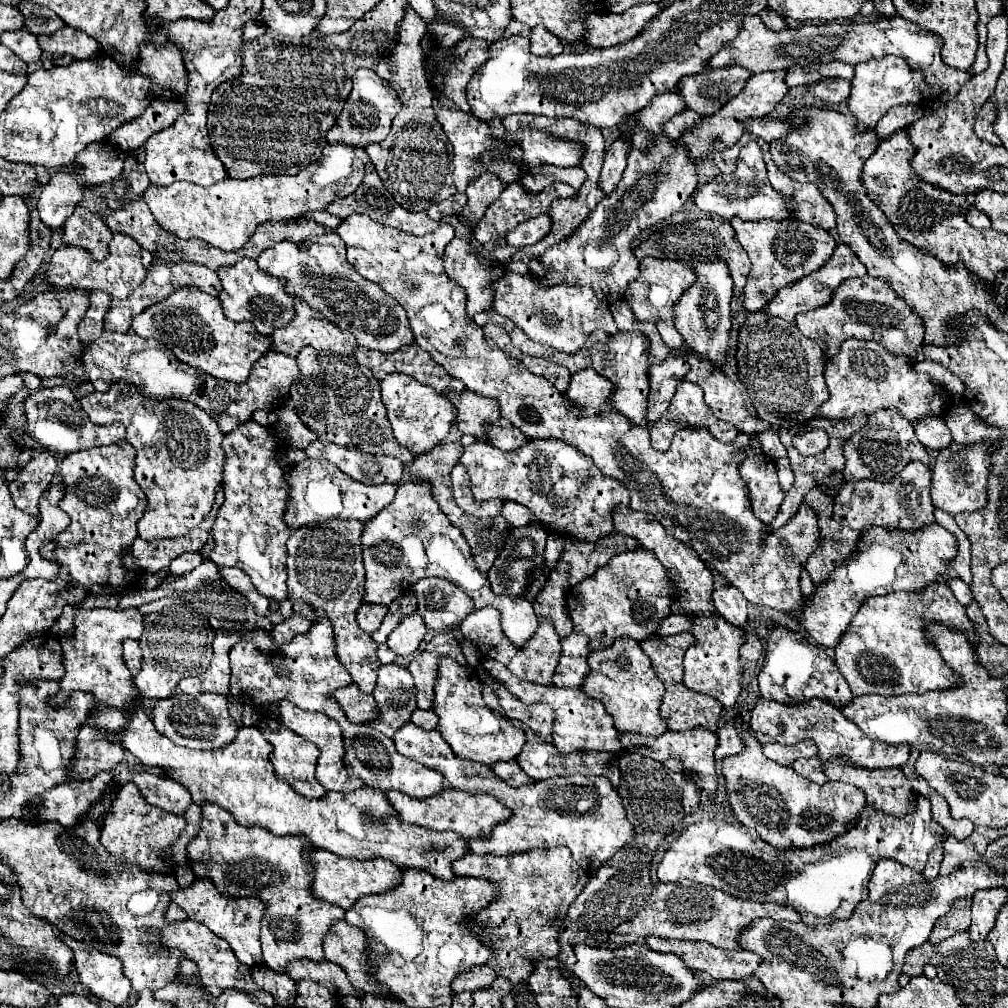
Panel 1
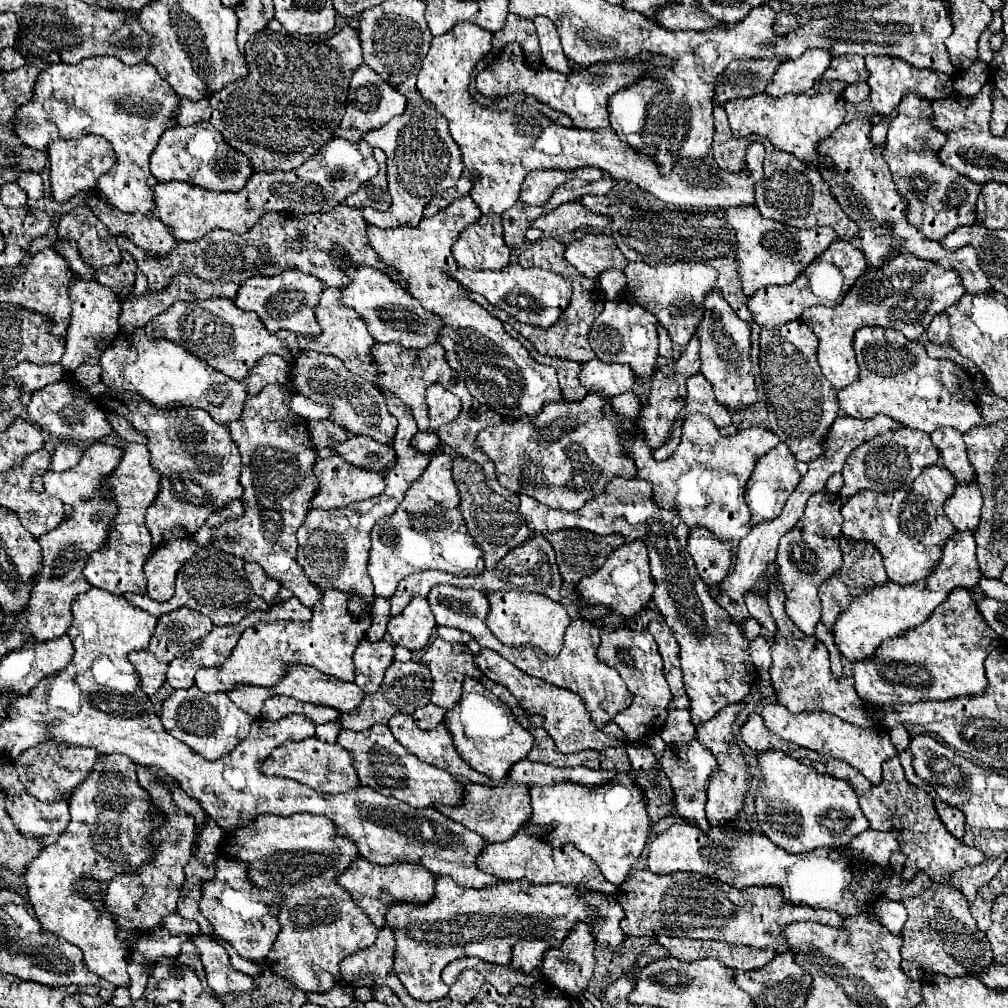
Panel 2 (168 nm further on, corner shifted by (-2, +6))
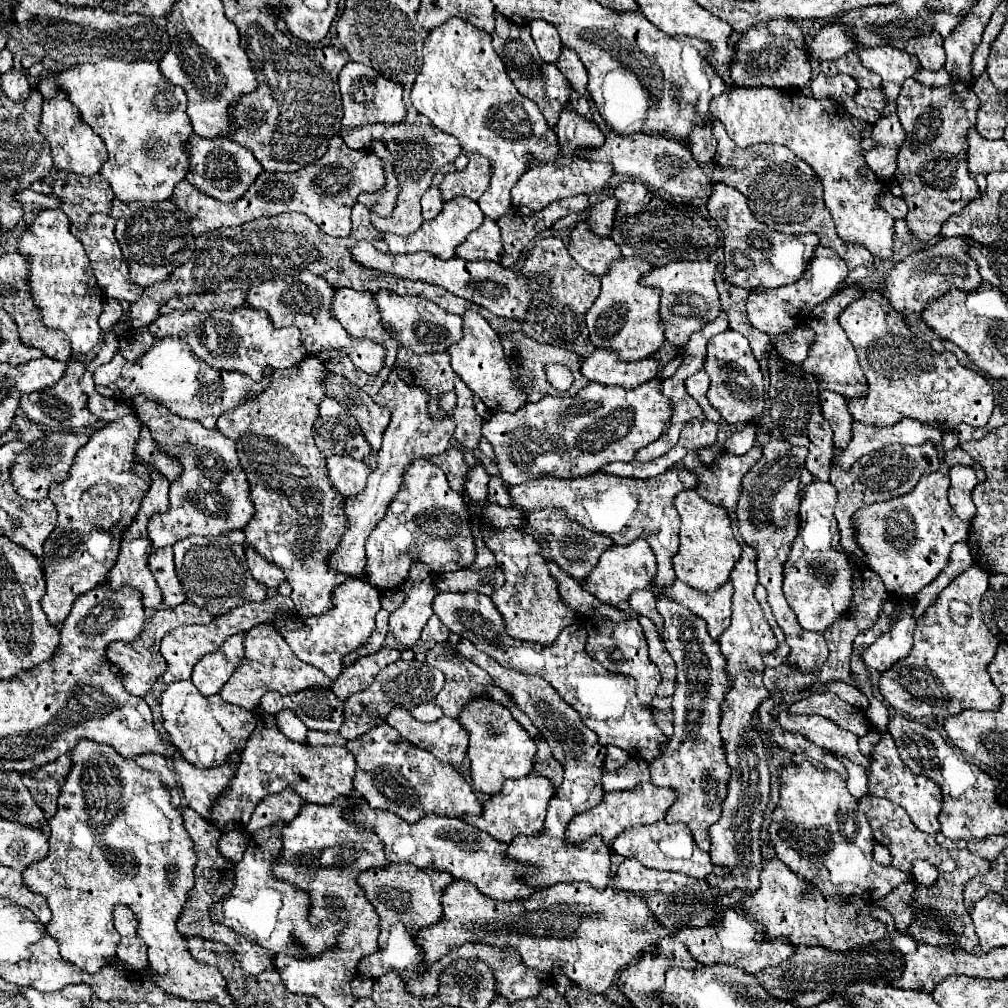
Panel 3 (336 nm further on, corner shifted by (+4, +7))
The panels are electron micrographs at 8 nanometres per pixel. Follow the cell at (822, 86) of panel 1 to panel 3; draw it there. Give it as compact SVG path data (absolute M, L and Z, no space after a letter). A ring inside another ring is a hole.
M860 89L858 95L854 95L854 101L862 107L874 107L876 111L882 111L886 105L884 93L880 89Z

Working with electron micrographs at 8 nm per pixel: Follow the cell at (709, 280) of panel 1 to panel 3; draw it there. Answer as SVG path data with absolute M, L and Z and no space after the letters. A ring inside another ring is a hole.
M726 329L724 333L714 335L714 339L710 339L704 369L708 371L708 377L710 377L708 401L722 415L724 421L732 425L736 423L744 425L764 411L762 373L760 373L758 361L754 361L748 339L742 337L738 331Z

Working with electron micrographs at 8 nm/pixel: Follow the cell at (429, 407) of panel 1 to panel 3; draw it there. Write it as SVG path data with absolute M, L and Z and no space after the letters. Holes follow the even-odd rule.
M450 391L438 395L438 407L440 407L444 413L452 413L454 407L456 407L456 395L450 393Z

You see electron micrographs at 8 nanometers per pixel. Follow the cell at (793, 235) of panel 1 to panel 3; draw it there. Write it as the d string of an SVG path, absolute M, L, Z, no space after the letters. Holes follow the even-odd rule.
M724 183L714 185L714 195L708 199L706 209L710 211L710 217L716 219L716 223L724 231L724 281L742 289L752 287L782 287L798 281L806 265L818 245L818 237L812 233L806 235L786 235L778 233L772 227L766 227L764 223L756 221L752 211L746 205L746 199L736 191L734 187L728 187ZM746 235L746 239L744 239ZM784 269L784 273L782 273Z

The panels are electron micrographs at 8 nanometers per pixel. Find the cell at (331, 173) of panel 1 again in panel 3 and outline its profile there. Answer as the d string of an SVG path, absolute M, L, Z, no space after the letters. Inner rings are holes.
M334 135L328 141L326 153L316 159L314 163L304 165L302 169L294 173L270 173L264 171L254 179L246 195L242 199L236 199L234 203L222 203L218 199L208 197L206 193L198 191L184 179L174 187L174 193L170 201L182 209L182 213L188 217L192 233L200 235L218 227L238 227L246 221L258 219L258 217L272 217L280 213L304 213L308 215L324 233L332 237L346 237L350 235L352 223L350 223L350 209L356 203L356 197L364 191L378 191L384 187L384 169L382 161L370 151L350 149L342 137Z

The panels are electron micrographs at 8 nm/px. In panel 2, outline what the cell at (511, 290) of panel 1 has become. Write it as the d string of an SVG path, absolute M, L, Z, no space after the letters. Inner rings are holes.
M510 264L494 272L492 270L476 272L476 270L458 266L456 270L448 272L448 276L456 280L462 288L482 294L492 306L508 312L514 320L522 324L530 324L530 326L540 326L540 328L548 328L556 324L562 310L568 306L568 300L572 294L572 284L560 274L542 270L542 268L522 268L520 264Z

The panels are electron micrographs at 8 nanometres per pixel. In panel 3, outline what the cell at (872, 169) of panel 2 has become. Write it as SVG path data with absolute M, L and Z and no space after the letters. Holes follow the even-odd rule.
M886 183L886 193L878 195L878 205L888 211L894 219L906 219L906 213L908 213L908 205L904 199L898 199L892 195L890 191L890 185Z

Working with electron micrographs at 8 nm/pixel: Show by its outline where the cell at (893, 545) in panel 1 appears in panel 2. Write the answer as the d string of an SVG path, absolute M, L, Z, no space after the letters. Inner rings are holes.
M960 532L956 540L950 540L944 546L944 560L940 560L940 568L936 568L936 572L928 576L928 580L922 580L920 584L912 584L908 588L900 588L888 582L884 586L872 588L868 594L862 594L836 620L834 642L838 650L852 662L872 658L876 648L880 648L884 640L904 636L906 630L912 630L924 624L928 616L934 612L934 608L940 606L954 588L958 586L974 588L978 584L982 574L974 554L976 554L974 536L970 532Z

